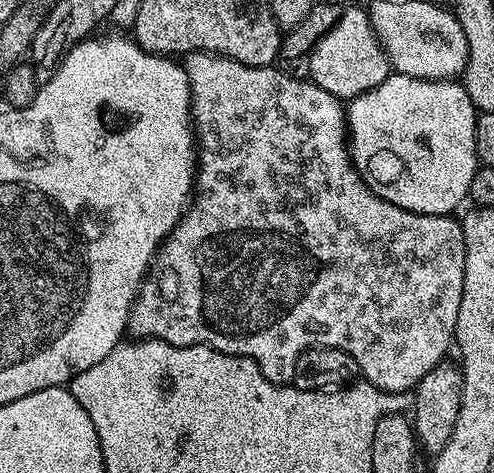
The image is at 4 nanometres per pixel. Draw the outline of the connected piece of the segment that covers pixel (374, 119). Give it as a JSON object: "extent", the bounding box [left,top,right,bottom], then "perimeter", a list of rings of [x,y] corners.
{"extent":[346,74,478,216],"perimeter":[[[389,74],[378,86],[369,89],[357,96],[351,97],[346,104],[346,144],[350,149],[352,167],[356,169],[364,185],[371,190],[375,196],[381,196],[386,202],[390,202],[399,208],[405,208],[418,214],[434,214],[435,216],[447,216],[455,213],[460,203],[469,199],[471,180],[478,167],[476,159],[476,147],[474,146],[473,130],[478,109],[473,104],[463,83],[447,80],[420,80],[417,77],[406,77],[397,74]]]}

